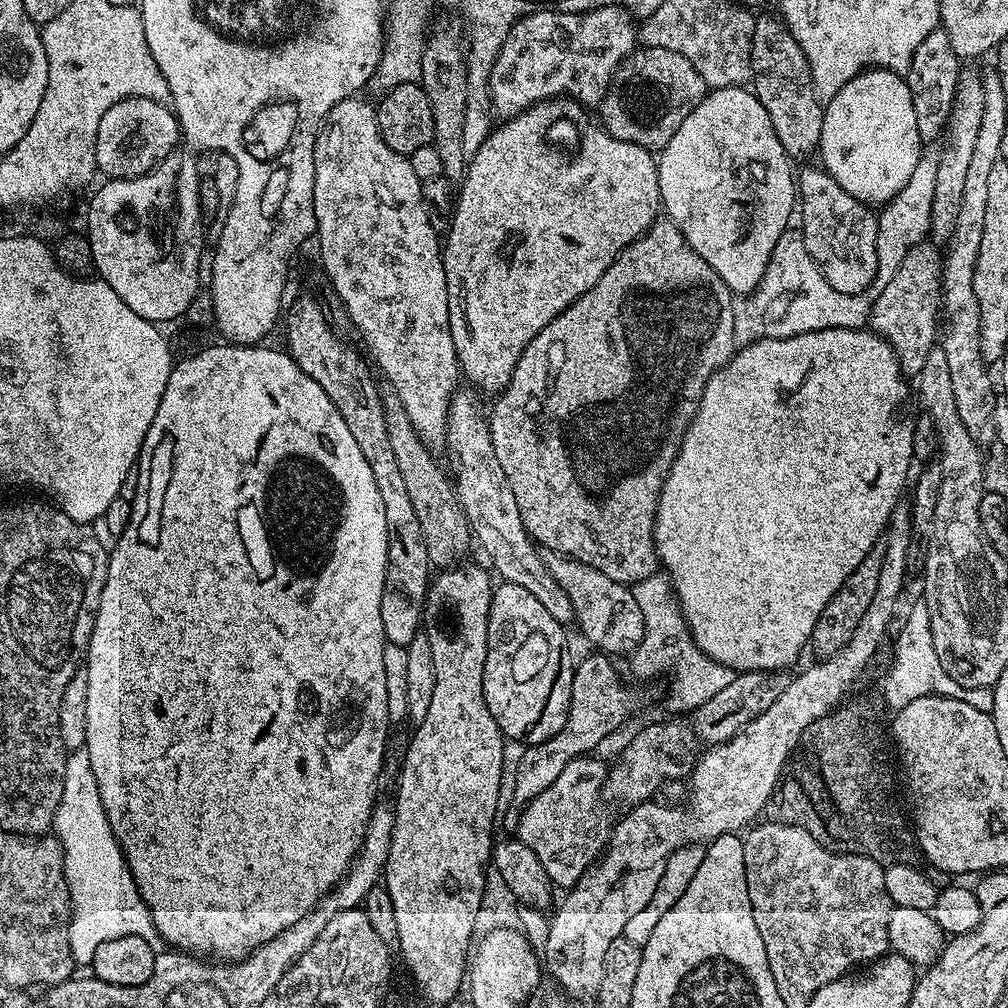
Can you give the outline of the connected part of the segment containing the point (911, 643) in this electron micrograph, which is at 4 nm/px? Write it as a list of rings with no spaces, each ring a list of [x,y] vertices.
[[[917,602],[908,612],[900,633],[896,636],[896,646],[892,650],[892,665],[888,668],[888,677],[884,680],[883,703],[891,709],[910,706],[914,698],[930,695],[953,696],[959,700],[970,702],[977,710],[991,712],[994,706],[992,688],[964,688],[938,662],[938,654],[934,654],[934,638],[930,634],[930,610],[927,604]]]

